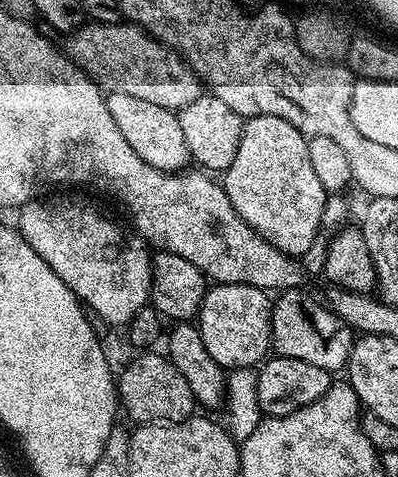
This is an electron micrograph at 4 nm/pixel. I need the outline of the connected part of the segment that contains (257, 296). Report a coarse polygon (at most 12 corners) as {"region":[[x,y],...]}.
{"region":[[214,283],[195,325],[222,369],[270,355],[271,296]]}

